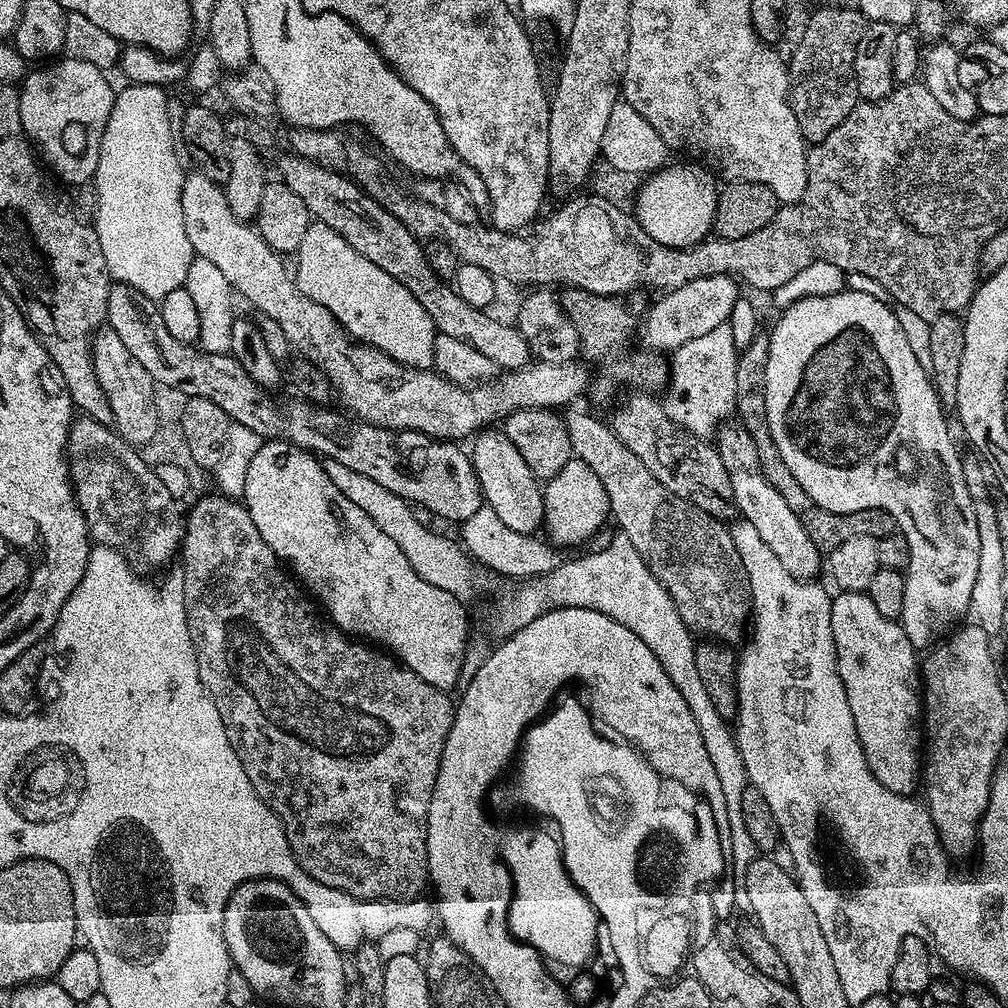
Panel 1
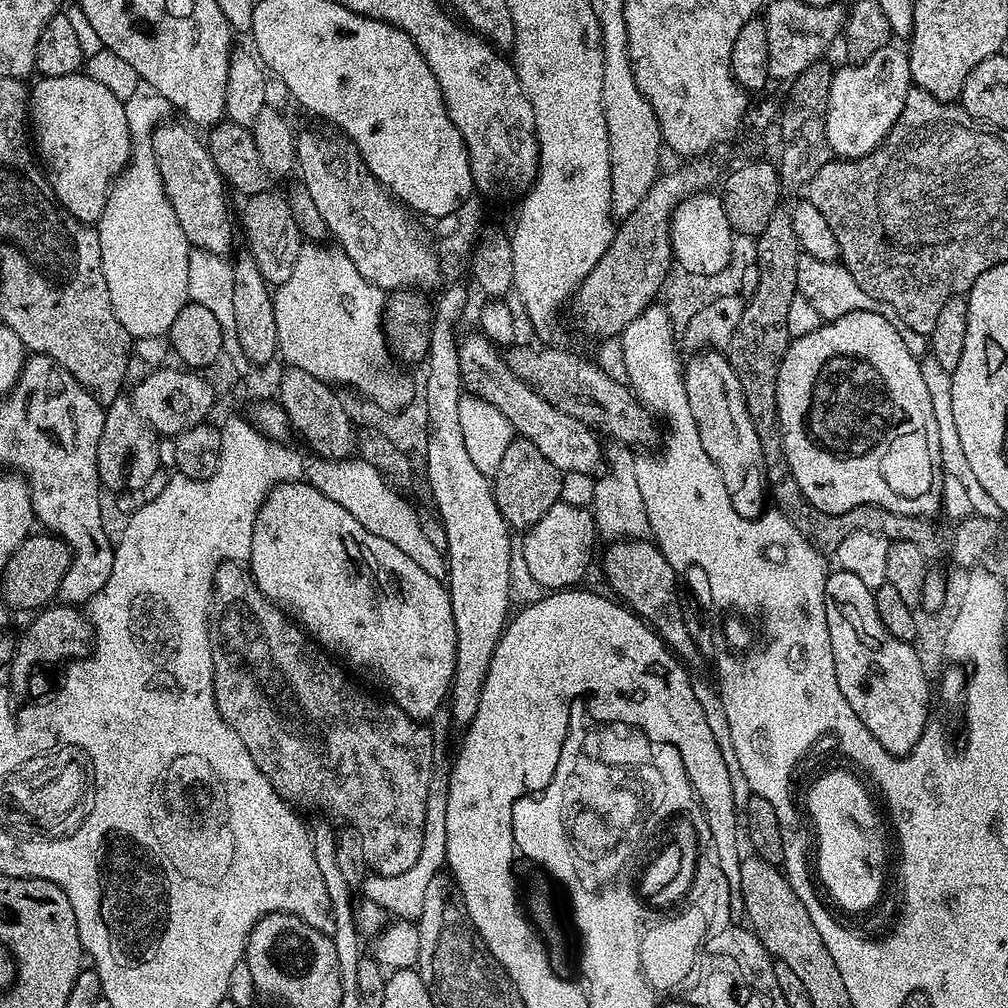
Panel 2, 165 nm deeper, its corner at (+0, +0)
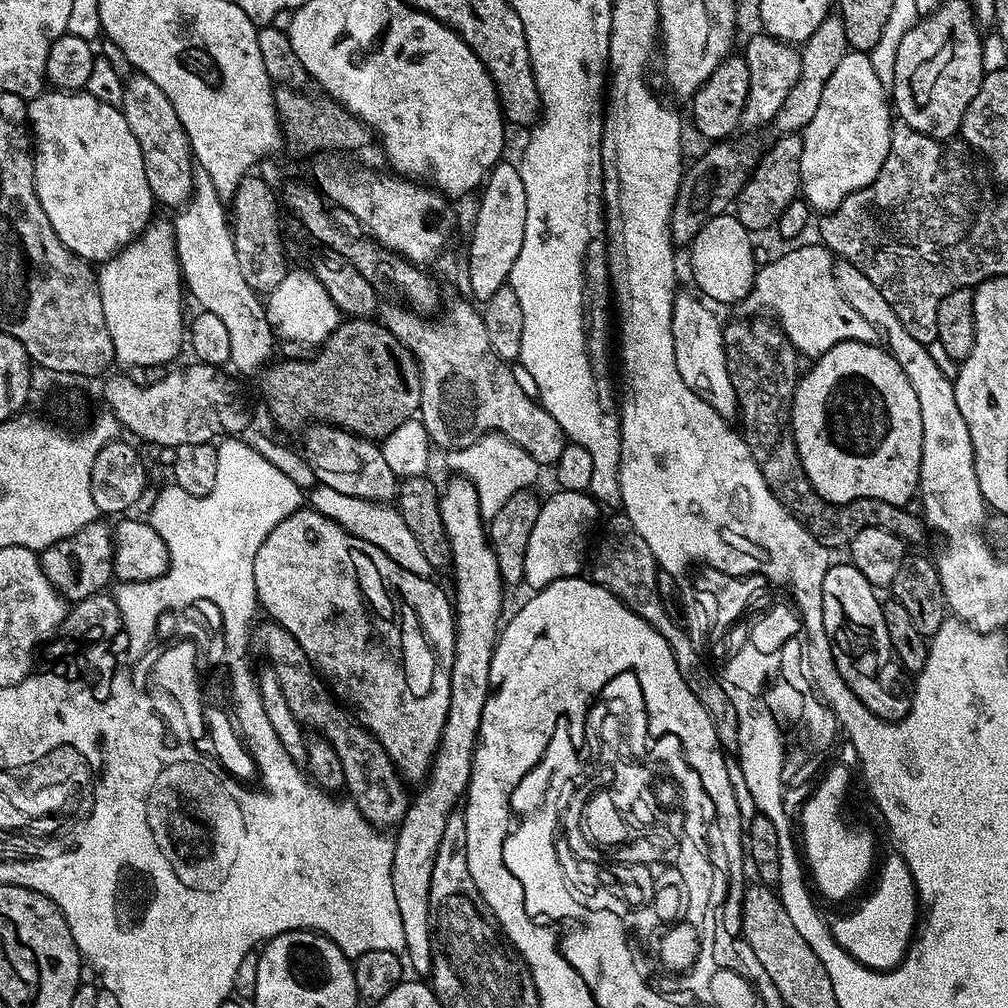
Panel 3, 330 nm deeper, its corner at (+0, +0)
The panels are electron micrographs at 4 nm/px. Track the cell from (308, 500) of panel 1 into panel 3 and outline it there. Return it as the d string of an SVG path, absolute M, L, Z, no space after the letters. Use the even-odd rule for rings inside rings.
M301 506L294 514L282 518L270 534L266 534L266 542L258 546L258 554L254 554L254 586L259 607L269 612L271 619L281 624L284 629L302 646L313 668L325 681L330 682L335 695L354 713L355 719L372 733L392 759L396 771L405 781L423 781L428 774L434 754L438 750L438 742L442 738L442 728L446 726L446 710L450 710L450 670L454 666L454 646L456 645L456 618L454 604L448 596L435 584L435 579L418 574L410 574L410 570L402 570L398 562L394 562L378 546L370 546L362 538L347 532L338 522L318 514L311 506Z

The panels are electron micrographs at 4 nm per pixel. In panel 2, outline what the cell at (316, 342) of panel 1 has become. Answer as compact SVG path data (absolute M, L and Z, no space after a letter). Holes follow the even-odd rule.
M169 122L161 123L160 127L156 128L152 132L152 149L154 150L154 154L156 155L156 165L158 166L158 170L162 176L162 186L166 190L166 198L170 202L170 206L174 206L174 218L178 218L178 226L182 226L182 234L186 234L186 238L188 239L189 245L192 248L201 248L202 250L206 250L210 254L218 254L222 257L227 257L229 253L233 251L232 248L232 220L234 224L234 216L228 213L228 200L224 197L224 192L226 193L226 185L224 183L224 179L220 177L218 174L218 170L214 166L214 158L210 158L210 154L208 153L208 145L205 143L203 139L200 140L195 136L197 133L193 131L191 127L185 126L183 123L180 124L168 124Z

